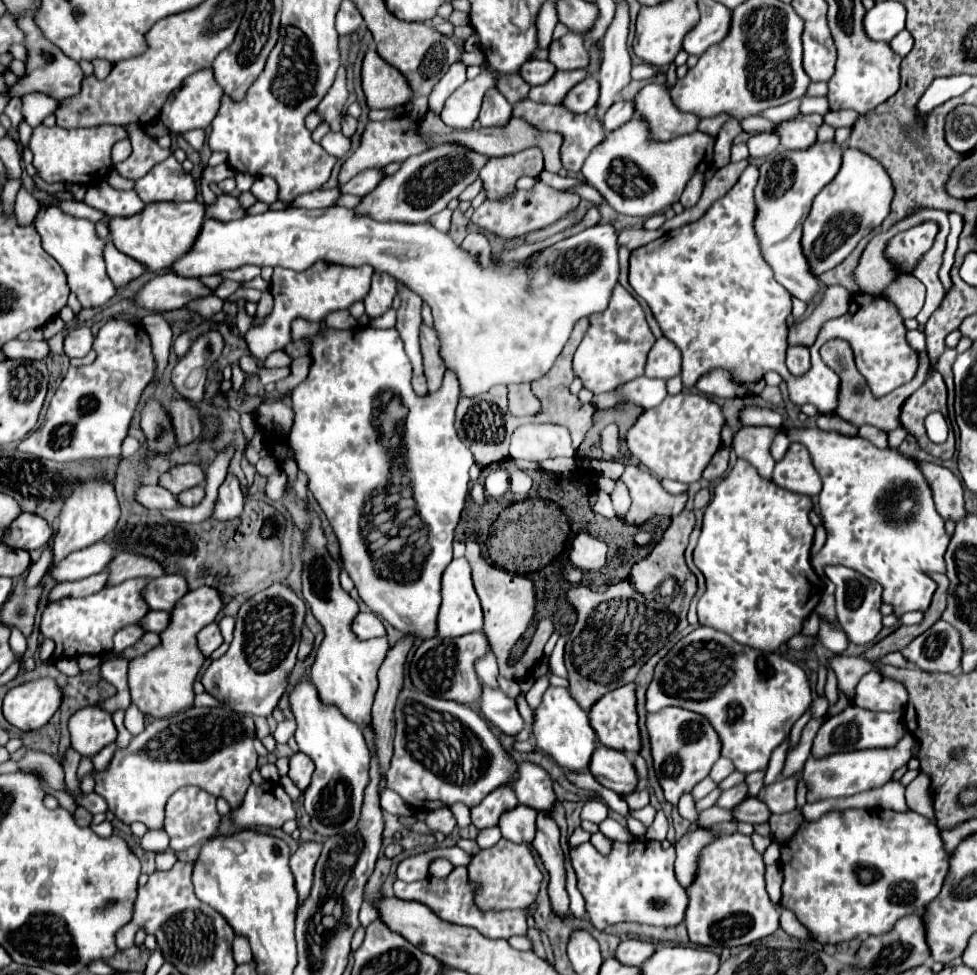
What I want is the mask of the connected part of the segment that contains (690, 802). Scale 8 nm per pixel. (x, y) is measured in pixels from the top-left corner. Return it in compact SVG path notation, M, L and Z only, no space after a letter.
M683 794L681 800L679 800L679 804L677 804L677 808L679 808L679 814L681 814L683 818L687 818L689 822L695 822L695 820L697 820L695 800L691 798L691 794Z

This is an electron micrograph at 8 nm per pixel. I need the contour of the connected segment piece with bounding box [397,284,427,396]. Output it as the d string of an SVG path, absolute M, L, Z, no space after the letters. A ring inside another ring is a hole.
M397 286L399 296L403 300L401 308L397 310L397 330L405 342L405 352L413 364L413 390L417 396L427 394L427 384L425 384L425 374L423 374L423 354L419 348L419 330L421 330L421 306L423 300L415 296L411 290L405 286Z

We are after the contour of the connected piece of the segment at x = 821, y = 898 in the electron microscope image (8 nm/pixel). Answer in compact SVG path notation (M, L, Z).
M847 808L847 810L831 810L827 814L823 814L819 820L803 820L799 830L785 842L781 842L781 870L783 870L783 886L781 886L781 900L779 900L779 908L783 910L791 910L797 920L809 930L811 938L815 942L821 944L839 944L839 942L847 942L851 938L857 936L875 936L875 934L883 934L889 932L893 928L893 924L907 916L911 910L921 912L939 892L945 880L949 868L949 854L943 850L943 842L939 836L939 830L935 828L935 824L931 820L927 820L925 816L917 814L917 812L893 812L893 810L865 810L865 808Z

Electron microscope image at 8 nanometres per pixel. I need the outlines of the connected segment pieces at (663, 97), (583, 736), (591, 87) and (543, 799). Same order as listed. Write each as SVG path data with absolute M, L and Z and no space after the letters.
M651 82L635 98L637 116L645 118L651 126L651 136L655 140L671 140L681 134L691 134L699 128L699 120L691 112L679 112L675 108L669 86Z
M555 686L547 688L539 708L535 710L533 738L535 738L535 744L543 752L553 756L553 760L561 768L565 768L569 772L577 772L577 774L587 772L591 752L595 752L595 748L599 748L599 740L597 740L595 730L591 728L589 714L583 712L583 708L579 708L579 704L571 698L567 688L555 688Z
M587 76L583 82L579 82L565 98L565 106L571 112L589 112L599 100L599 80L593 76Z
M517 762L519 776L513 780L513 790L519 804L527 804L535 810L551 810L555 792L551 788L551 776L535 762Z

